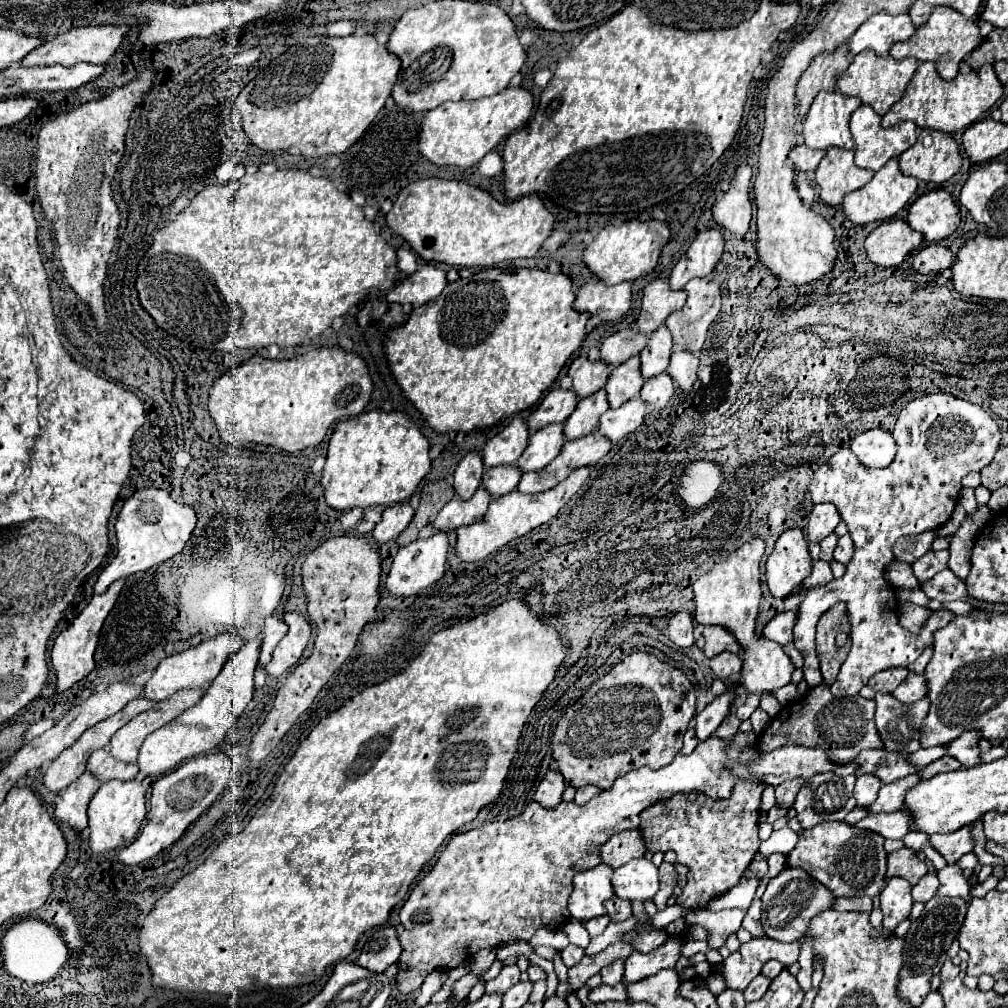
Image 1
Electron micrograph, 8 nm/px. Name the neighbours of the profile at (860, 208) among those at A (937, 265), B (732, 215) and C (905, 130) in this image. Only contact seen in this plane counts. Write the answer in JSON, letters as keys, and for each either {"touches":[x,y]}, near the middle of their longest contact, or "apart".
{"A":"apart","B":"apart","C":{"touches":[886,162]}}

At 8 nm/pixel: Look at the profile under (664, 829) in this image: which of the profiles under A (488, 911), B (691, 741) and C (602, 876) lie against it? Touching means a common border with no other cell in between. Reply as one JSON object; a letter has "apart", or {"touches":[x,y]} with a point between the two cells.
{"A":{"touches":[703,793]},"B":"apart","C":"apart"}

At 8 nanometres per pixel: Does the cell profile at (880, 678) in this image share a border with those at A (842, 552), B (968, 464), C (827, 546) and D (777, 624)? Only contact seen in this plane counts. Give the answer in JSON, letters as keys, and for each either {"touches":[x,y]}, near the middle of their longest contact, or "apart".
{"A":"apart","B":{"touches":[884,669]},"C":"apart","D":"apart"}

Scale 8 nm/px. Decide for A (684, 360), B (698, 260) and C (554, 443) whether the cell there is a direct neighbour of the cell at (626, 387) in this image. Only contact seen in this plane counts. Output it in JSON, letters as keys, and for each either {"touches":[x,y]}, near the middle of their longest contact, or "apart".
{"A":"apart","B":"apart","C":"apart"}

